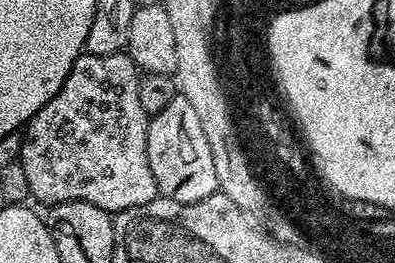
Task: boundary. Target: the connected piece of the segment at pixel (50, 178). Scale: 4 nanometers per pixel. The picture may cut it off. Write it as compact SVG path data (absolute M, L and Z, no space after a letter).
M85 52L71 66L63 86L30 118L23 129L19 163L27 174L29 195L35 201L52 206L63 202L91 202L103 211L116 214L131 206L156 200L159 193L151 162L147 162L147 130L150 115L139 102L141 76L137 64L125 52L91 54Z

